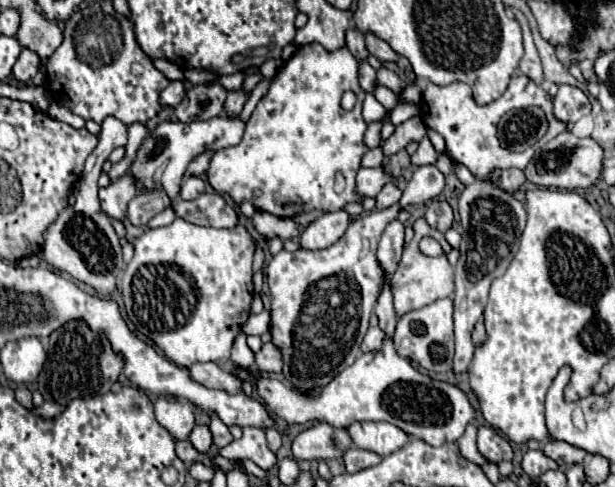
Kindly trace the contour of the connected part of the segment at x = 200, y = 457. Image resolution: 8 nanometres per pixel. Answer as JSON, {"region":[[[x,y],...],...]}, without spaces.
{"region":[[[189,439],[177,441],[177,443],[175,443],[175,451],[177,451],[177,457],[179,457],[183,463],[187,463],[187,465],[191,465],[191,463],[203,463],[203,465],[215,467],[215,465],[213,465],[213,457],[209,457],[207,453],[199,453]]]}

